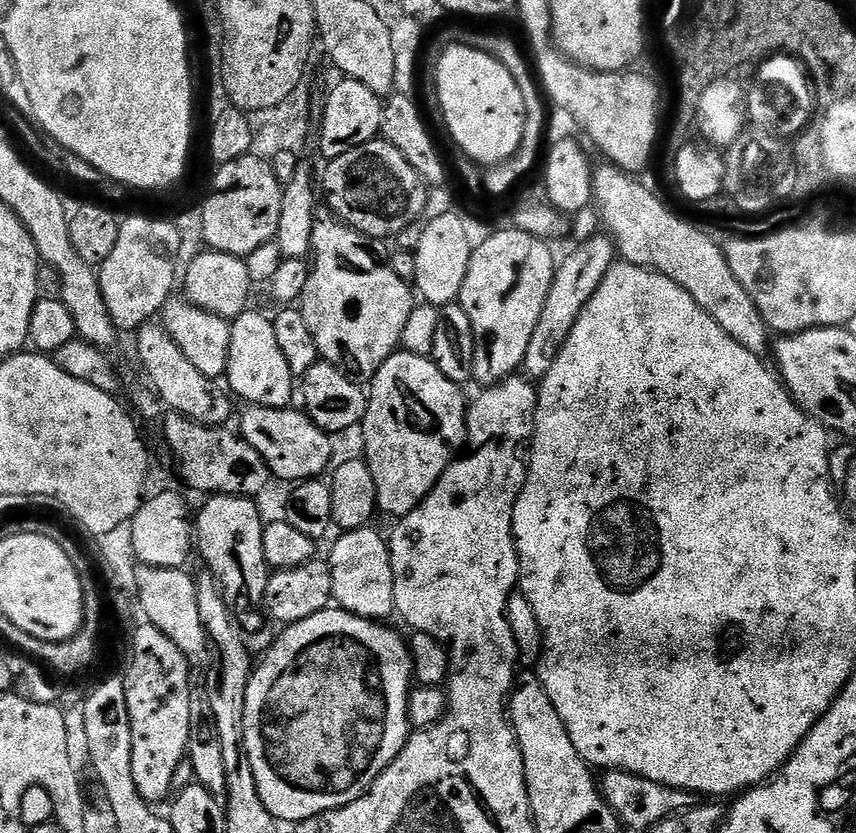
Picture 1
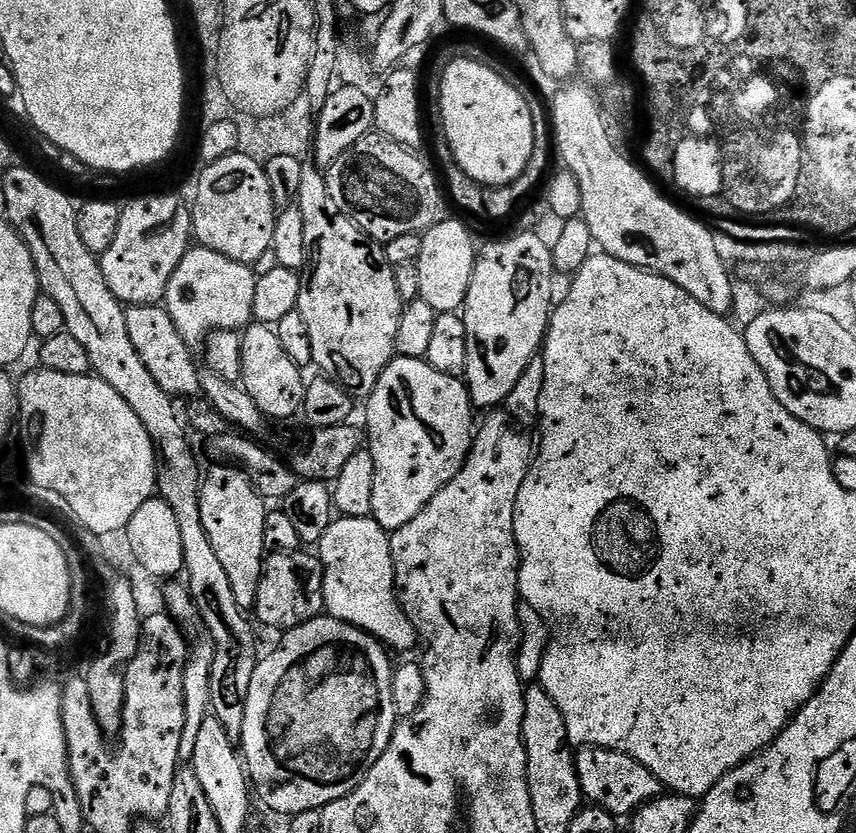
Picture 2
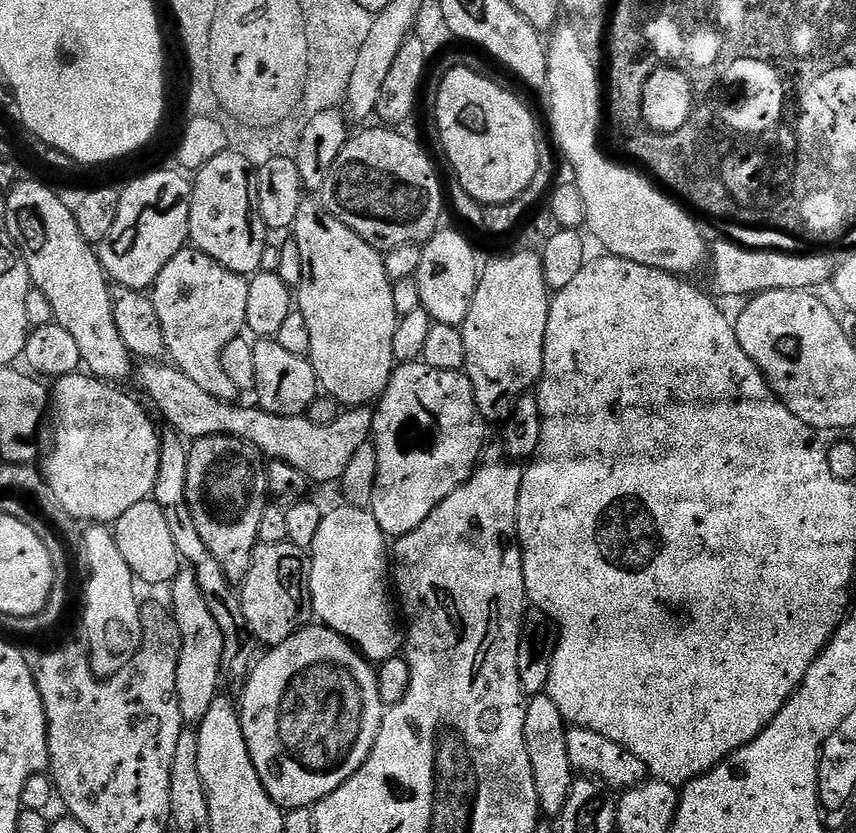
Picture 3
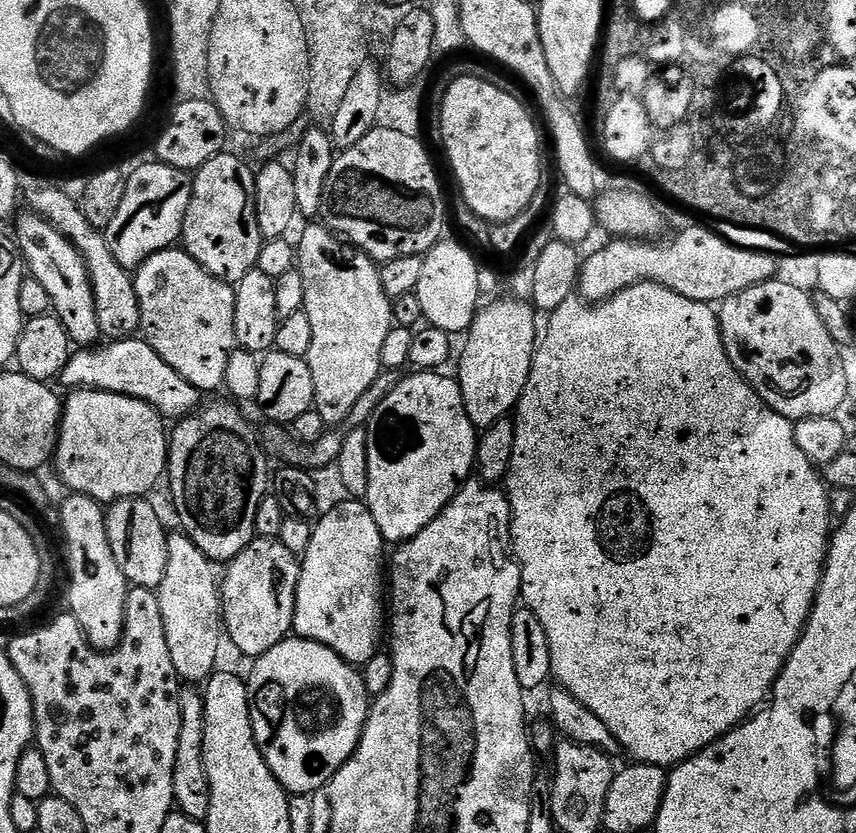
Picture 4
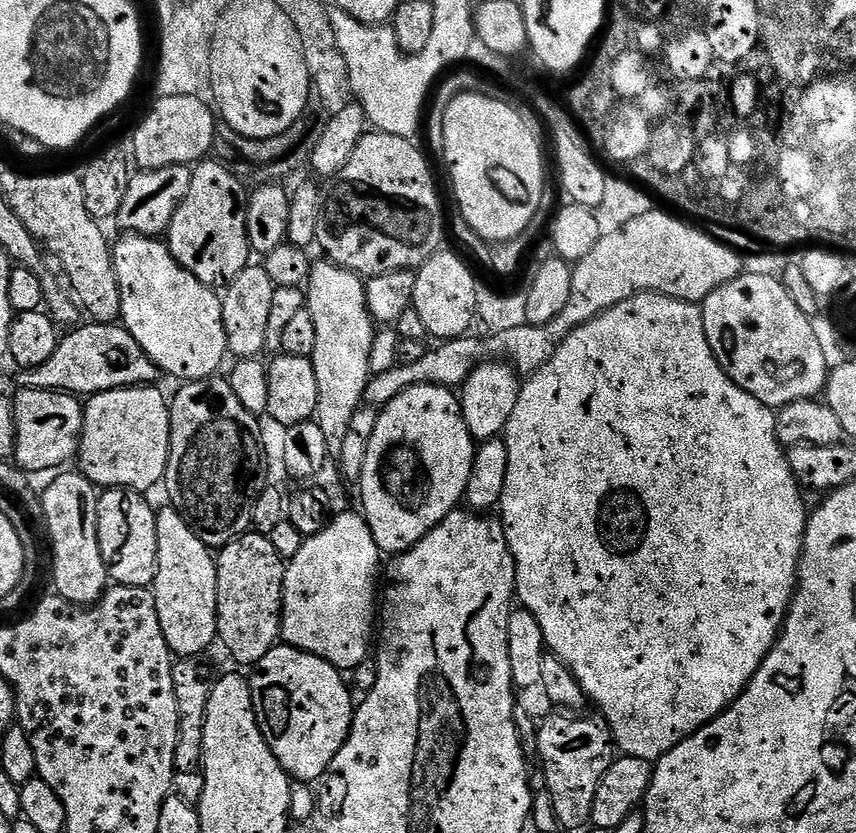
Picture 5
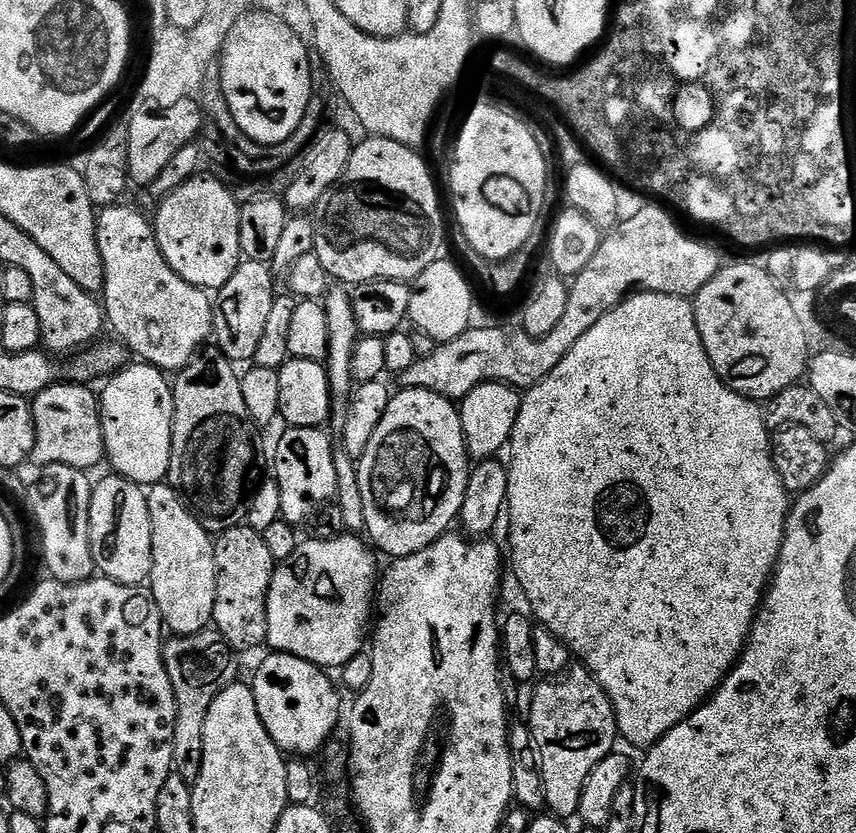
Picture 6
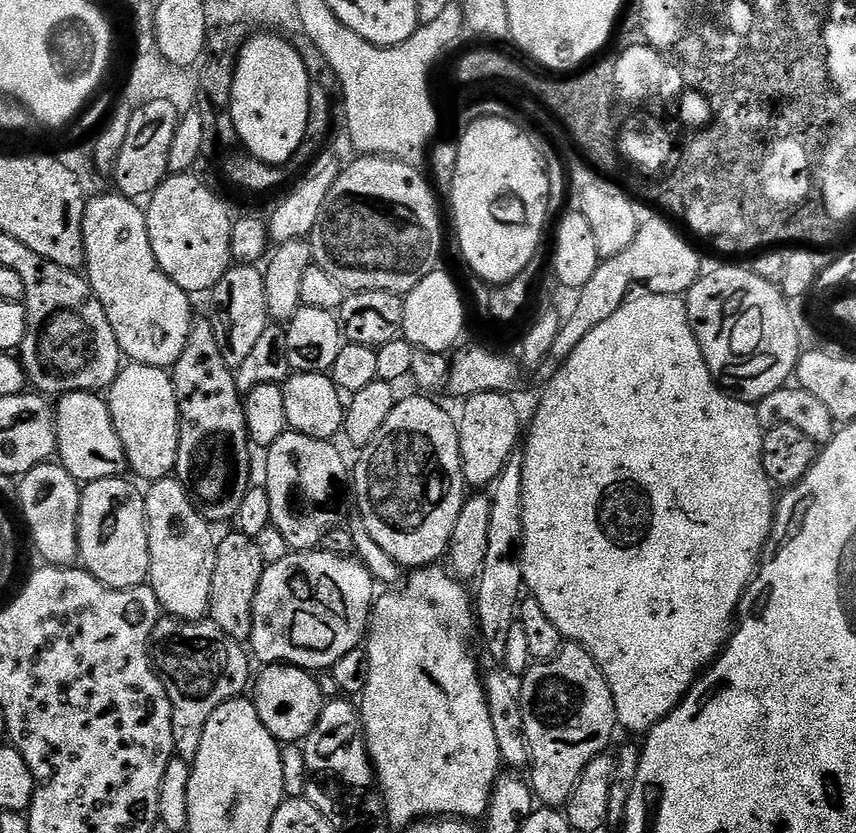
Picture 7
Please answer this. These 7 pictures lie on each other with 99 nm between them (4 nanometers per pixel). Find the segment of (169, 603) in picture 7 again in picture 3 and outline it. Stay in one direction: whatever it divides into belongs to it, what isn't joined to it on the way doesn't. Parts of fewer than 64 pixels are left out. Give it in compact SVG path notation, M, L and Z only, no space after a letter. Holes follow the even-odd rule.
M187 566L181 567L180 572L176 575L176 579L170 585L172 591L172 604L170 603L170 611L172 620L176 623L176 633L180 635L180 657L178 658L178 698L180 699L180 709L182 710L182 718L185 725L198 726L206 718L206 714L210 710L210 706L216 703L217 696L221 695L220 688L220 667L225 667L226 664L226 645L222 638L222 630L218 630L218 622L214 622L214 614L210 614L210 606L206 606L206 598L202 598L202 590L198 590L198 578L194 574L194 570Z

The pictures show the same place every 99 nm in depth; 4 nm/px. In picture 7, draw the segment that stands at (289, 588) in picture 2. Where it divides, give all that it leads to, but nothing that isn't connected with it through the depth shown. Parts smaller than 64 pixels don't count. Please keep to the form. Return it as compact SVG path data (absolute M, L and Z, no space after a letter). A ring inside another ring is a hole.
M233 530L225 540L221 539L216 545L210 616L223 632L239 641L251 637L252 607L266 567L266 559L264 560L256 543L253 537L239 530Z

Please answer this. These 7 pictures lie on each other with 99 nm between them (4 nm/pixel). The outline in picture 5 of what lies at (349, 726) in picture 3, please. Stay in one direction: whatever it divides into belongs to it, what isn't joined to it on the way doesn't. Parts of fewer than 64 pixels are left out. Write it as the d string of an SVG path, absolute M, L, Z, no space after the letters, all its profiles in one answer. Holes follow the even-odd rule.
M285 643L272 648L254 665L253 672L252 701L266 746L293 781L319 781L352 729L354 692L349 681L340 677L341 669L320 656Z

